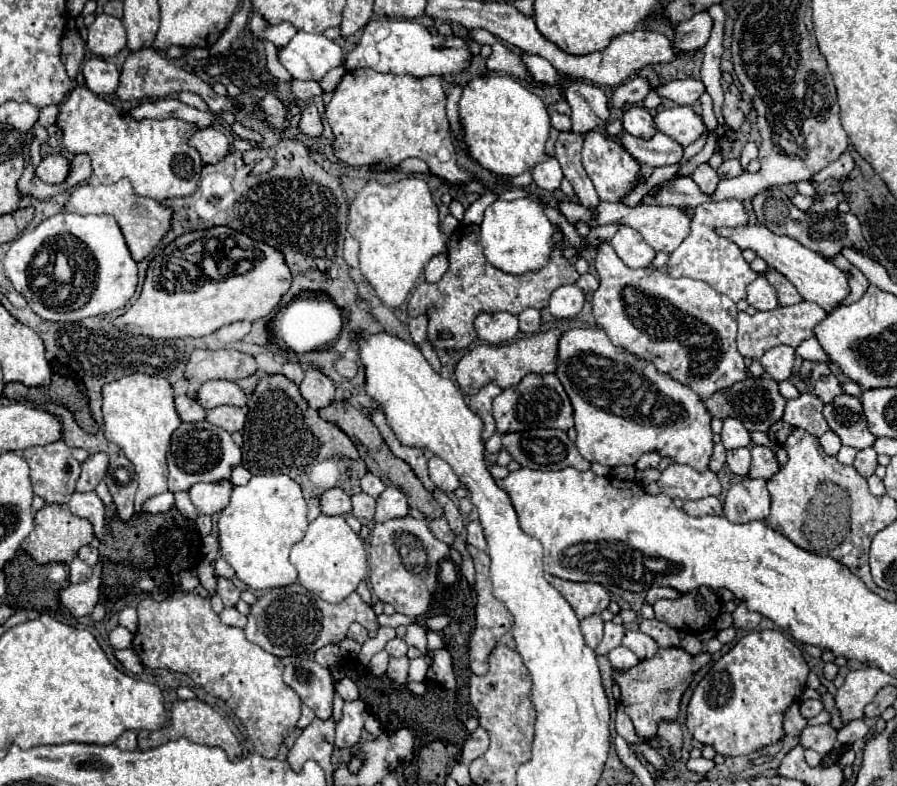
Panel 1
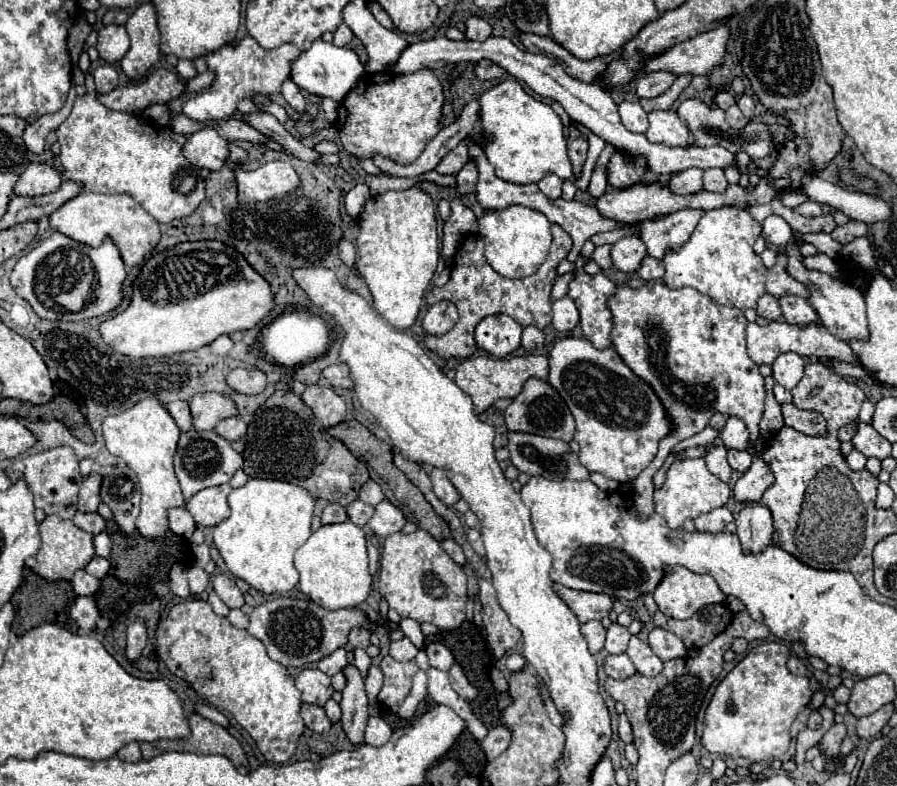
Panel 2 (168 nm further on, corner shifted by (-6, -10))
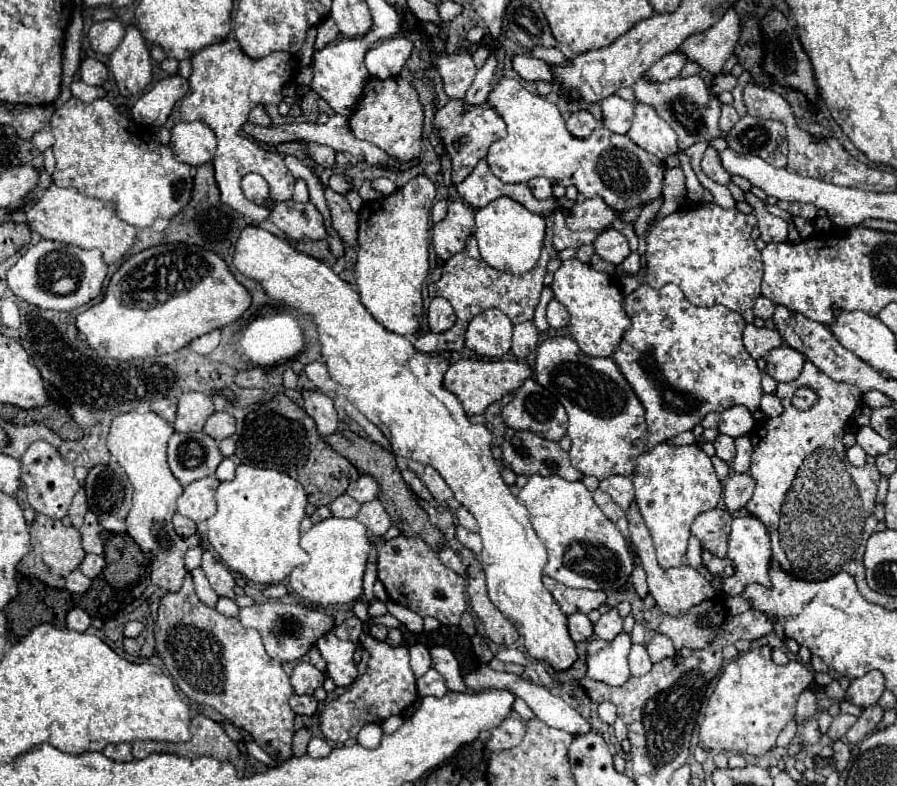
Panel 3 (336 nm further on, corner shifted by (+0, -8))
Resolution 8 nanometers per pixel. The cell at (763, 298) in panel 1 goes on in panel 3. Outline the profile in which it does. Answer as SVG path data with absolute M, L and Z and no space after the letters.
M759 296L759 298L755 300L755 306L753 306L753 314L755 314L757 318L769 320L769 318L773 316L773 310L775 310L775 304L773 304L769 298L765 298L765 296Z

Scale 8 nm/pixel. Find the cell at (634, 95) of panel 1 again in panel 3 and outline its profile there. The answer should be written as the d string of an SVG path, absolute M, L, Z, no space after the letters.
M671 52L667 56L663 56L659 62L655 62L655 66L651 66L647 70L647 78L653 80L653 82L665 82L665 80L671 80L675 76L681 74L683 66L687 62L687 56L681 54L681 52Z

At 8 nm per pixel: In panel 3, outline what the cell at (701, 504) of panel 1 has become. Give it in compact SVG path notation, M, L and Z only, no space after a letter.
M709 510L695 518L691 524L691 534L699 538L701 546L715 554L717 558L727 558L727 540L731 530L731 514L727 510Z

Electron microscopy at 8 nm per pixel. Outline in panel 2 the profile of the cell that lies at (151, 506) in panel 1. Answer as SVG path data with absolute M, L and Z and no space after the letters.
M169 508L167 512L167 520L169 520L169 528L179 534L189 538L193 534L193 530L197 528L195 520L191 518L191 514L185 508Z

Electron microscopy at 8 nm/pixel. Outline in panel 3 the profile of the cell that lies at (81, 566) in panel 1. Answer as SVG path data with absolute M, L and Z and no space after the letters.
M73 570L73 572L67 576L65 588L67 588L69 592L85 592L89 586L91 586L91 580L89 580L87 576L83 576L79 570Z

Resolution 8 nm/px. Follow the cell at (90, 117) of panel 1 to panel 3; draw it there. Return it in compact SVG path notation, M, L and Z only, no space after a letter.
M69 98L61 108L53 112L49 128L55 136L53 154L57 158L57 166L51 174L55 186L73 186L89 198L113 202L115 216L135 228L147 228L157 218L173 218L181 212L181 208L189 204L193 190L191 166L177 162L169 144L165 146L151 140L151 131L148 128L145 127L144 130L128 116L119 114L119 110L105 98L99 98L91 104Z

